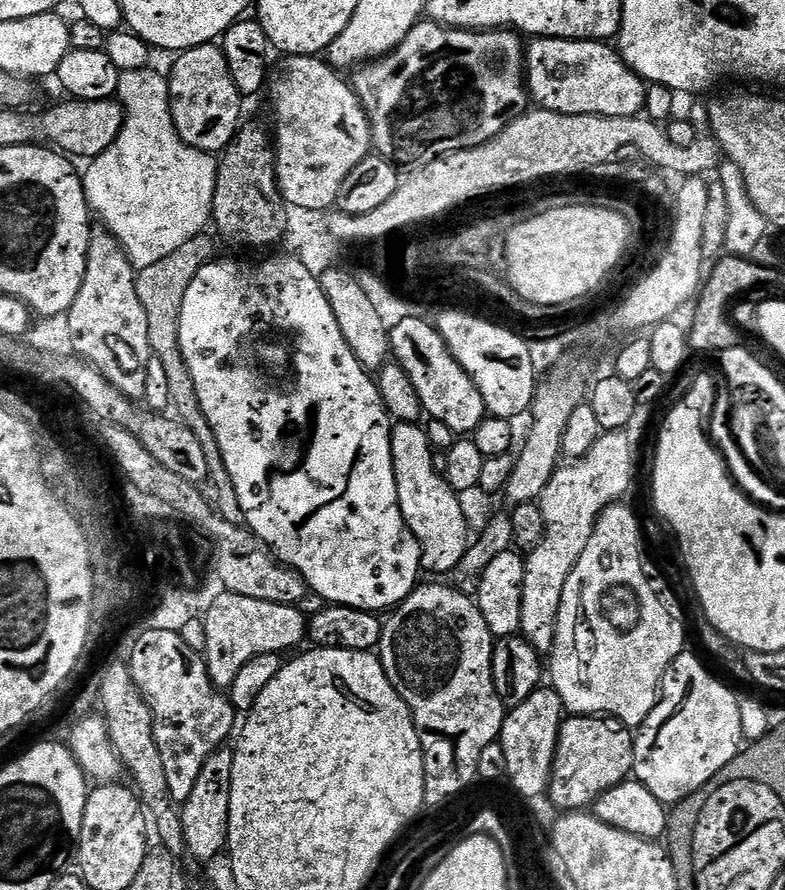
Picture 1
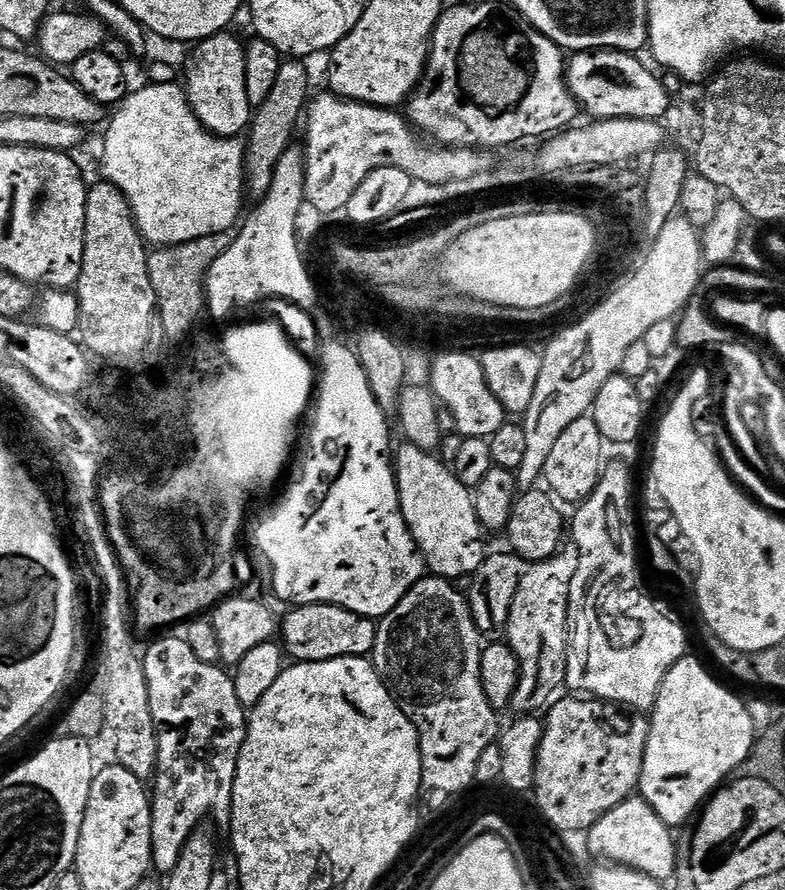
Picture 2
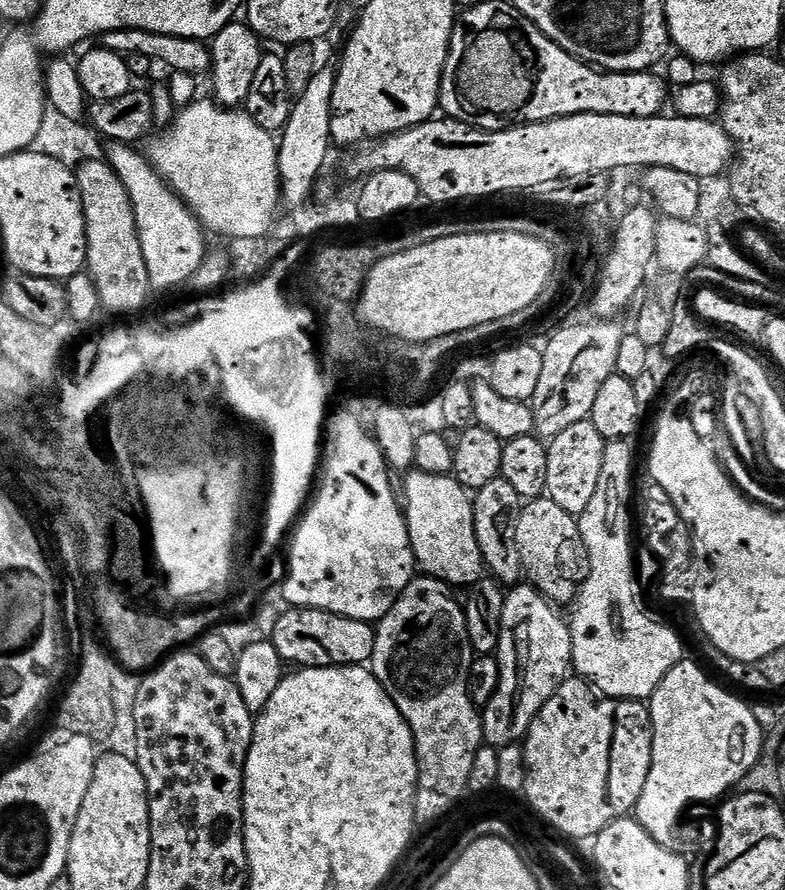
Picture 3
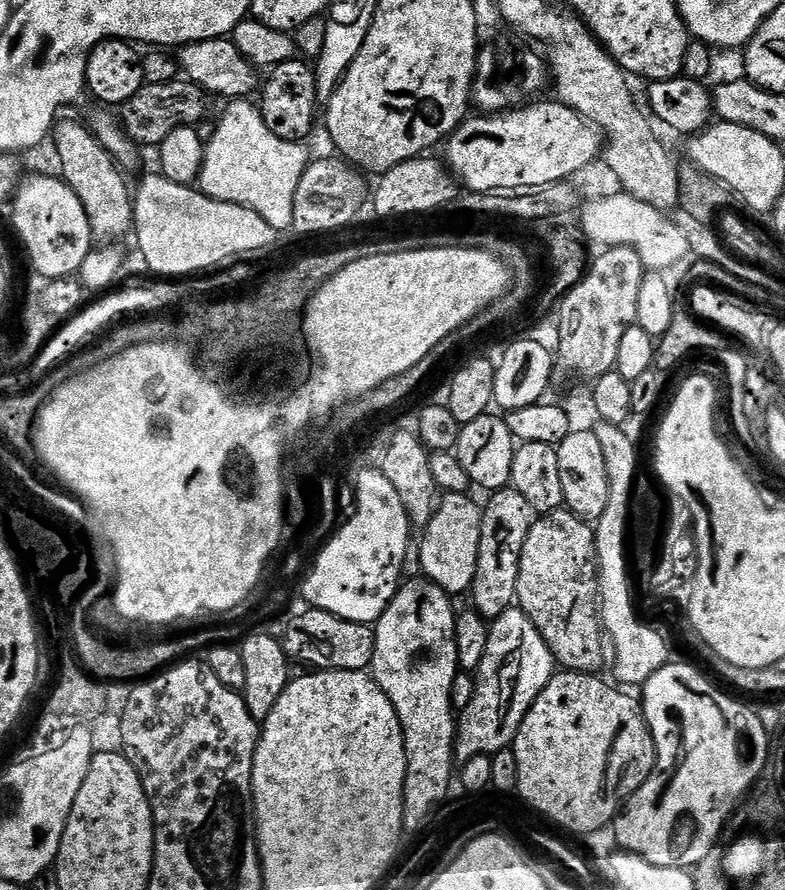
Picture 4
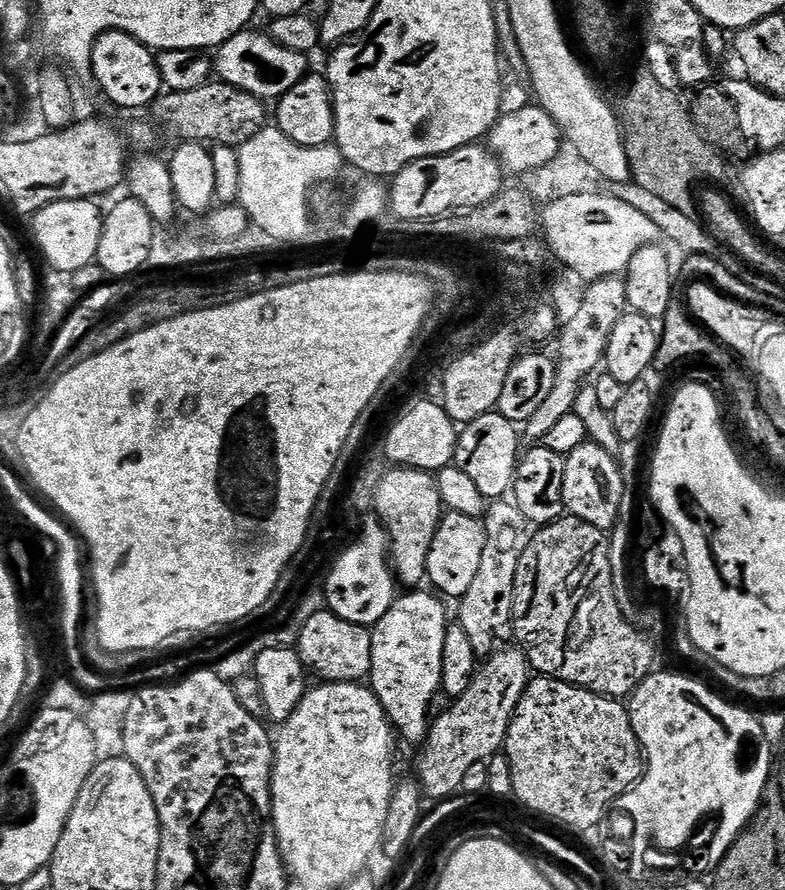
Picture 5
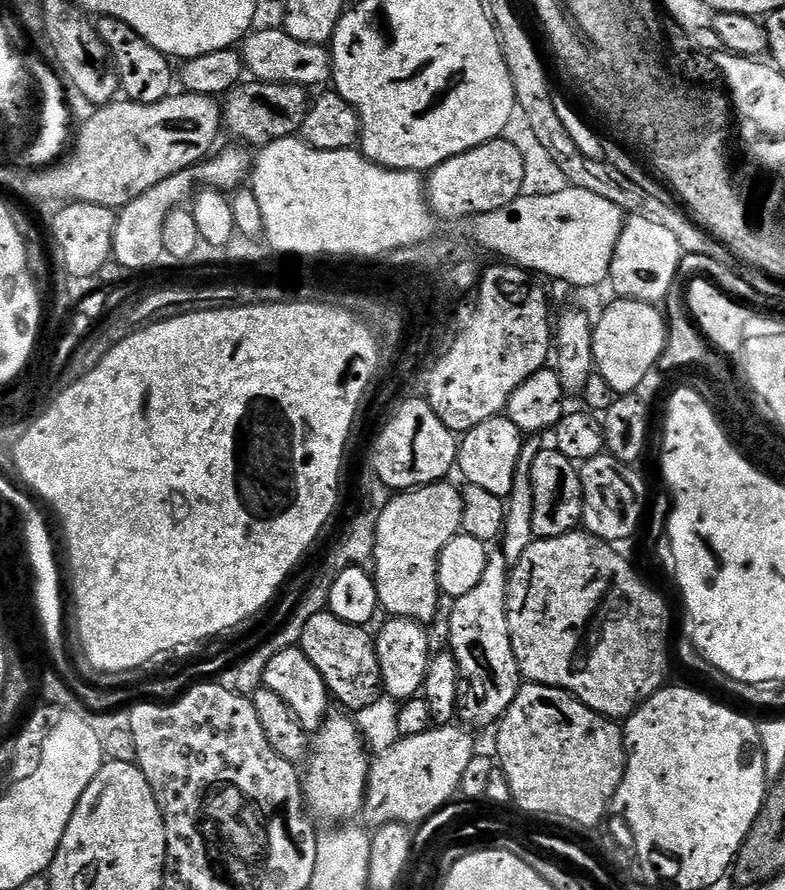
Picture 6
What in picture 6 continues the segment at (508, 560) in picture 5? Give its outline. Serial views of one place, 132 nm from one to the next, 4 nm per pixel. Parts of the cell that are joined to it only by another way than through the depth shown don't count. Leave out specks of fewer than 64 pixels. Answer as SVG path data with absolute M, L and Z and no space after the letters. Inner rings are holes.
M493 551L486 562L486 571L482 574L482 582L470 590L470 594L462 594L451 601L452 613L448 616L447 647L454 654L460 681L458 682L458 716L469 729L491 729L506 714L510 702L518 694L522 677L520 667L514 658L514 646L510 642L510 622L508 621L508 577L510 565L503 551Z

